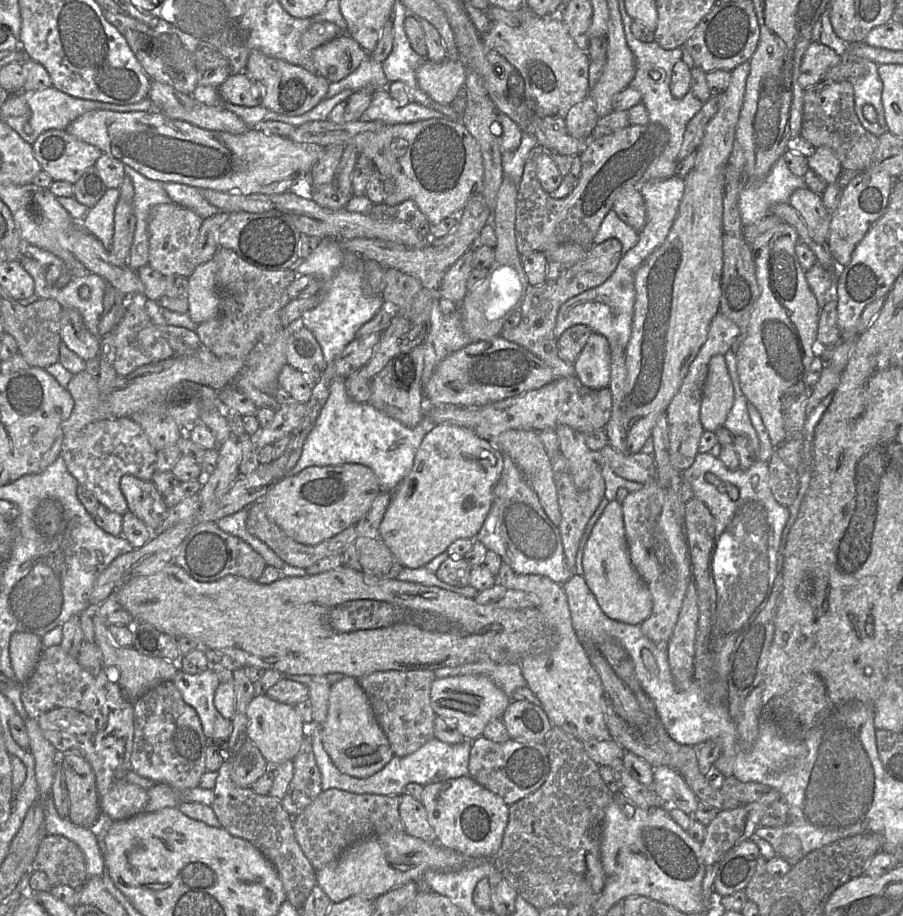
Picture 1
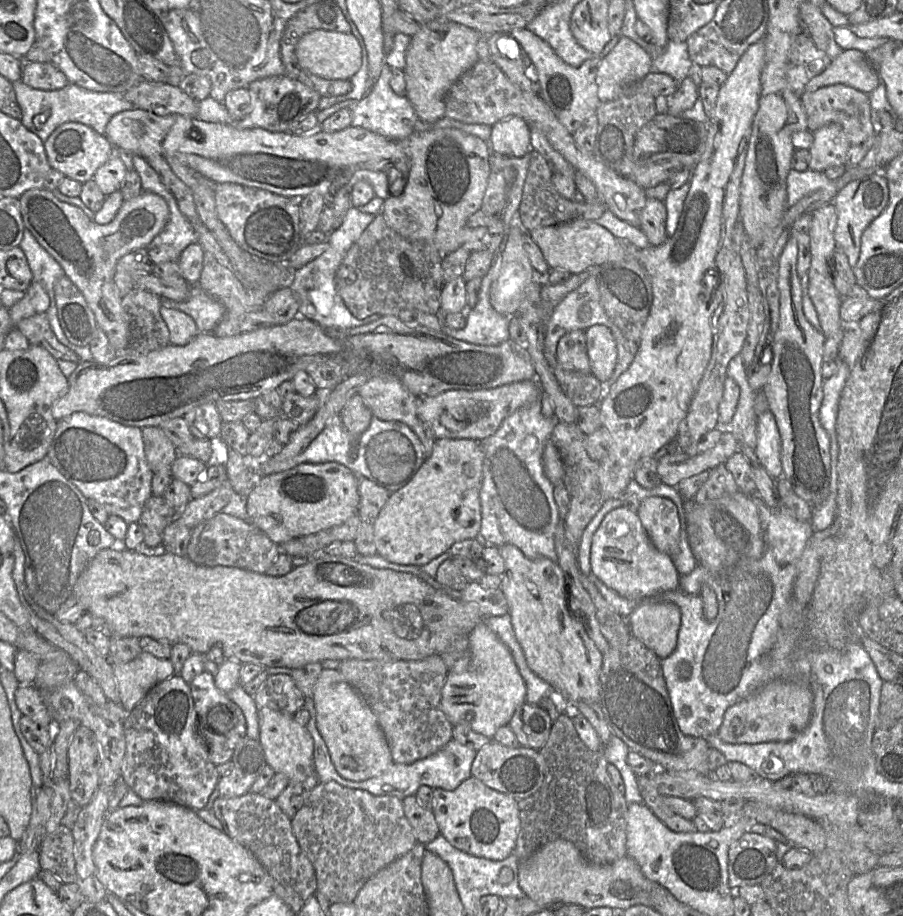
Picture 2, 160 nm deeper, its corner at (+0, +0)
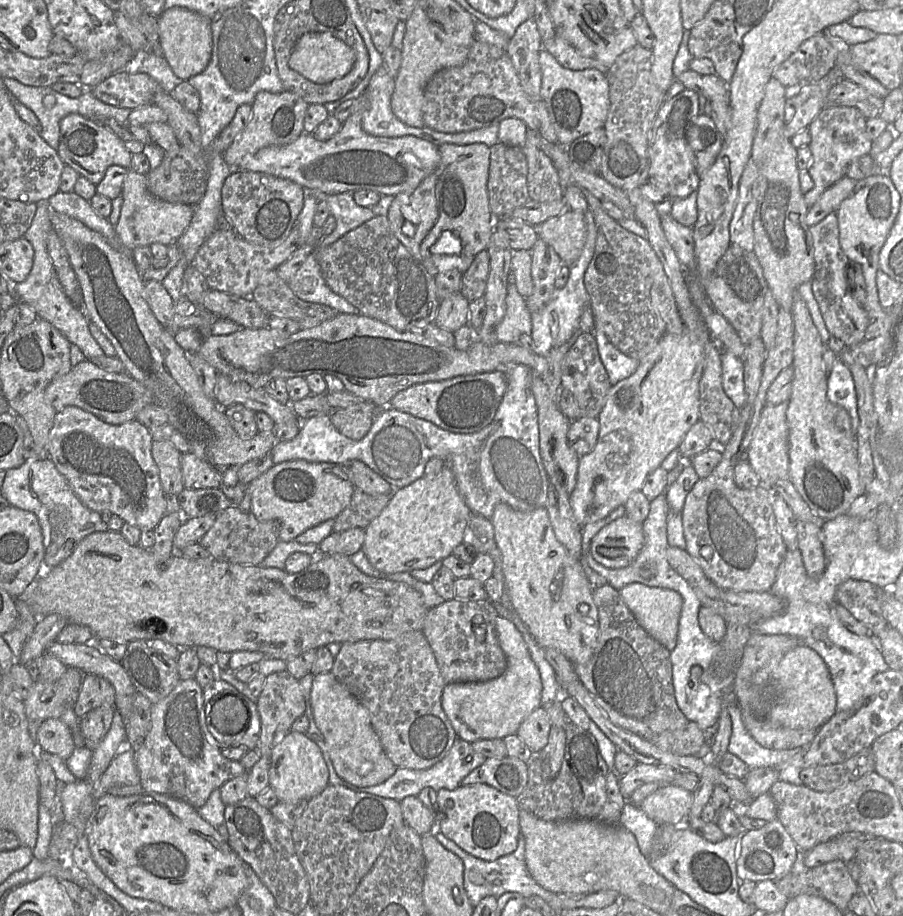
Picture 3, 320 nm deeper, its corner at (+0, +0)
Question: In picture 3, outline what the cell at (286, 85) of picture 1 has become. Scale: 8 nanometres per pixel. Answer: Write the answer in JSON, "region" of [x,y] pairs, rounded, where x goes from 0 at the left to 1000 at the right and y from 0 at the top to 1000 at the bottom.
{"region":[[[317,98],[311,102],[286,100],[278,112],[274,136],[247,167],[251,180],[261,183],[271,170],[292,160],[318,158],[327,154],[337,144],[336,134],[341,116],[333,106]]]}

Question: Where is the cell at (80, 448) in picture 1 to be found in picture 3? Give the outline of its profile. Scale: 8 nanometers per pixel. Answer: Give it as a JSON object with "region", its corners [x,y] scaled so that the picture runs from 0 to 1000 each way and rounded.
{"region":[[[73,443],[62,451],[52,481],[53,500],[71,520],[81,538],[100,557],[131,562],[155,579],[169,579],[184,561],[184,548],[176,512],[168,499],[167,472],[152,457],[125,464],[84,443]]]}

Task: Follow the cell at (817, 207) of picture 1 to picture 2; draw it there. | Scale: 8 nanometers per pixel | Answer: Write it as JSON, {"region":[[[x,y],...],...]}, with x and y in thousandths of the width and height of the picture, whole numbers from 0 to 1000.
{"region":[[[922,222],[908,224],[899,231],[899,243],[894,255],[897,260],[898,289],[895,295],[896,323],[905,340],[909,360],[915,369],[927,365],[934,365],[936,354],[930,346],[932,323],[927,318],[919,297],[919,283],[927,271],[924,254],[927,242],[927,234]]]}

